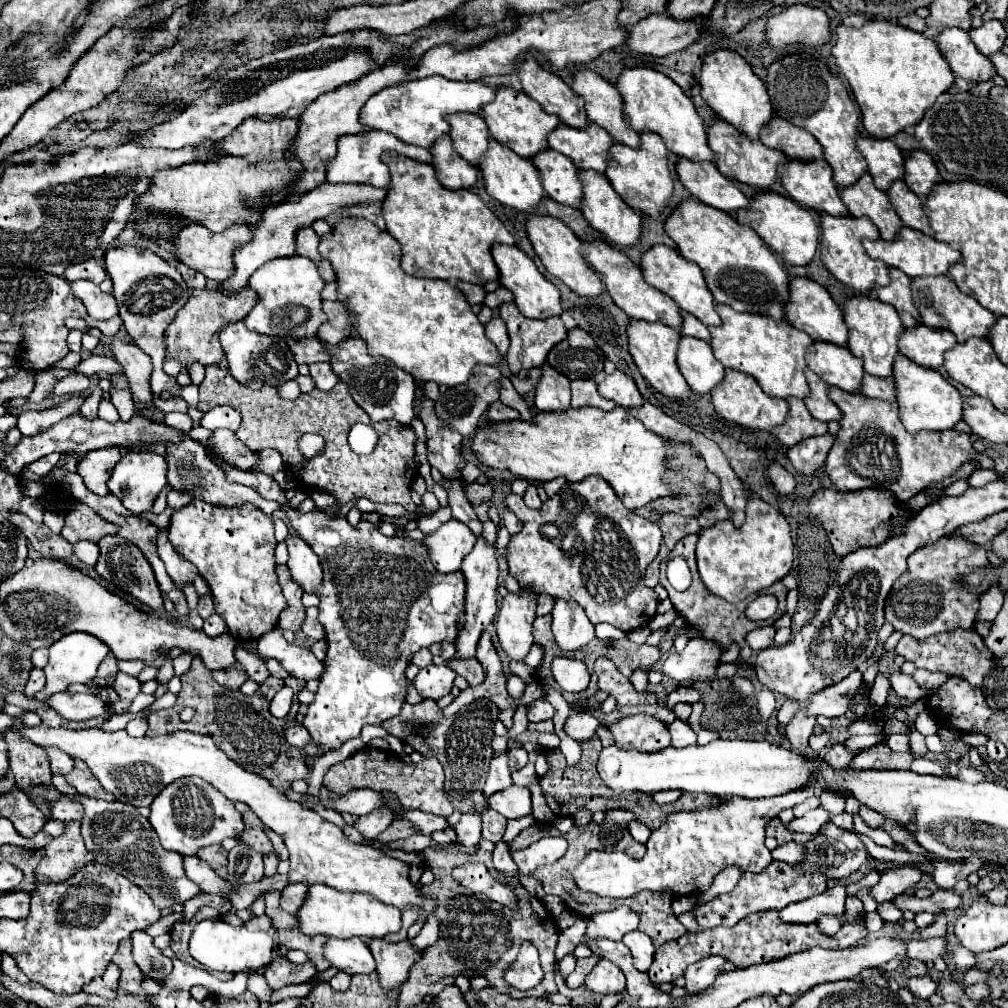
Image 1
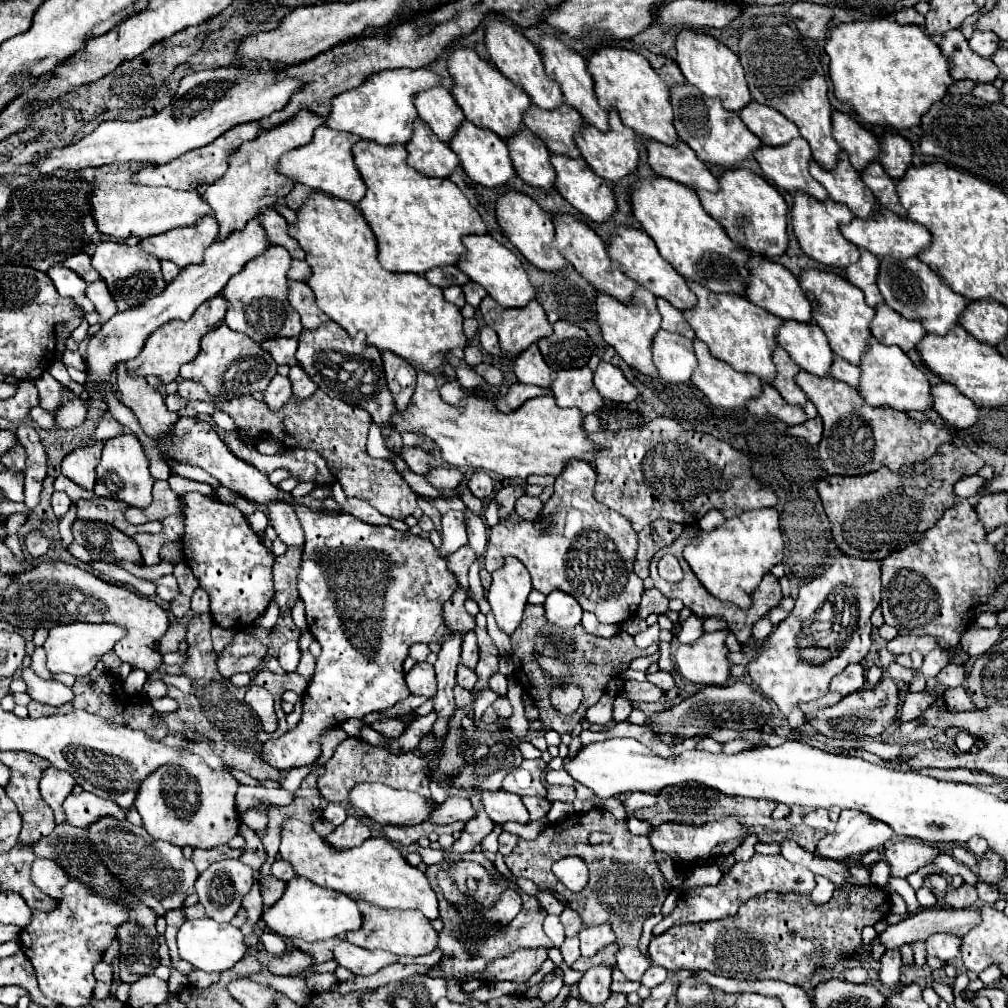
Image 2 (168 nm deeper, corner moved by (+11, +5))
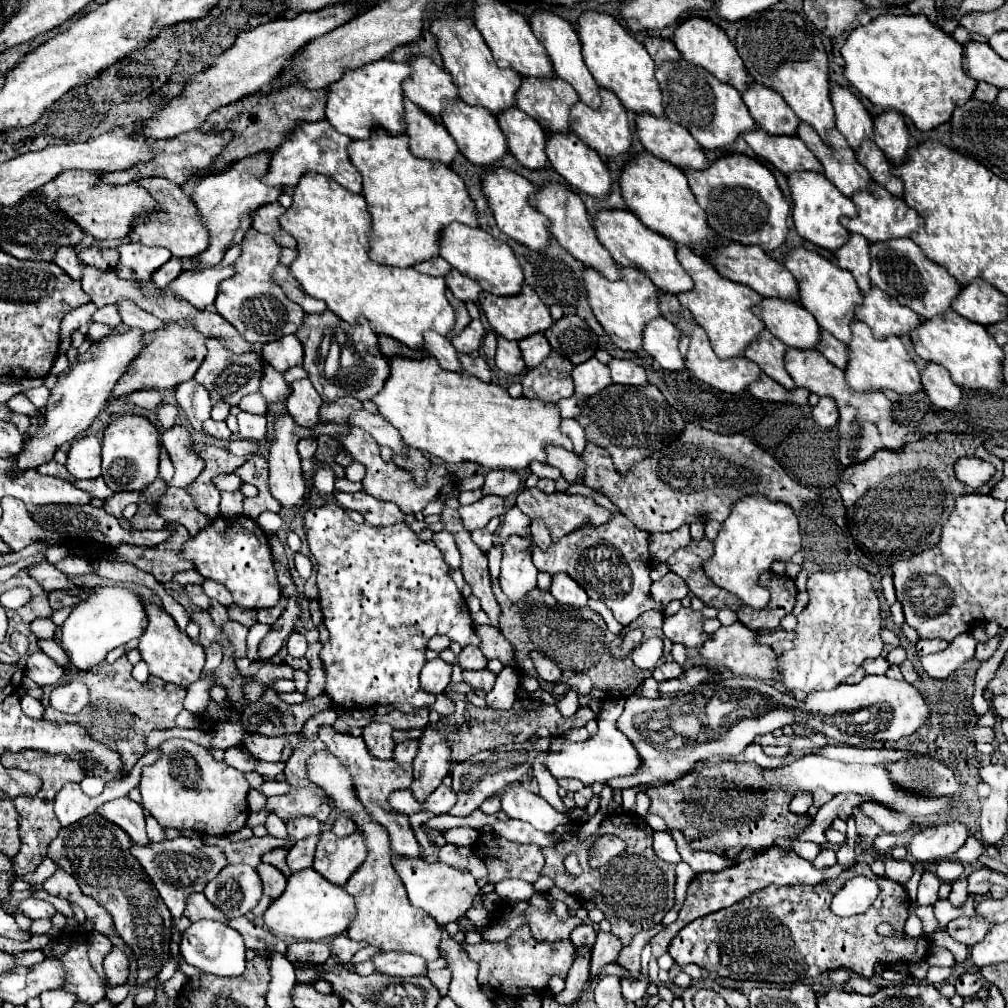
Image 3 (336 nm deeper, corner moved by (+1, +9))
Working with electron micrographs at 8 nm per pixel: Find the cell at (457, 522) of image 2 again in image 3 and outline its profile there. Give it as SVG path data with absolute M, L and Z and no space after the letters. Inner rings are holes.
M481 497L477 503L459 507L459 515L461 515L461 523L467 531L475 531L481 529L489 523L489 519L497 517L497 515L505 513L505 499L503 497Z

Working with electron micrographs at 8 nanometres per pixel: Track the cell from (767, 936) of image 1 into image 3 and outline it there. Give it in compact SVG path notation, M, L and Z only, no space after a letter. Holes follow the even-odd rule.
M857 863L849 871L845 871L845 877L835 879L833 889L829 889L825 883L819 885L791 885L791 887L765 887L763 891L755 891L755 895L747 897L743 903L737 903L735 907L727 907L723 911L705 915L703 919L695 919L689 925L685 925L675 939L669 945L669 955L675 959L679 967L685 967L689 963L695 963L703 969L707 969L711 975L717 977L731 977L735 981L763 981L763 983L799 983L809 977L817 977L823 971L831 969L849 969L863 977L873 977L873 965L881 961L883 965L891 967L897 963L915 963L927 955L927 941L925 937L911 939L903 933L903 923L909 914L911 901L903 885L879 877L879 897L877 901L861 915L843 919L833 915L831 911L831 899L835 891L851 877L855 875L871 875L871 869L867 863ZM879 923L889 923L897 929L897 935L893 937L881 937L875 929Z

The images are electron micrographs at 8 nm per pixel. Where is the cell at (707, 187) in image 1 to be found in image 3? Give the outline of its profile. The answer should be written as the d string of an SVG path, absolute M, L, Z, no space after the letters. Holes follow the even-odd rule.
M653 115L637 117L637 135L649 153L679 169L701 171L709 167L709 161L695 137L669 119Z

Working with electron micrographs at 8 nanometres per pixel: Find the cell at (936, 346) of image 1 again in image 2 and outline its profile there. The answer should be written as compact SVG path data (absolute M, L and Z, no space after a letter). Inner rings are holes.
M881 305L873 309L875 309L875 317L869 329L879 343L897 345L903 351L911 351L925 335L925 329L921 327L921 323L909 321L903 315L897 315L897 311L893 311L891 307Z

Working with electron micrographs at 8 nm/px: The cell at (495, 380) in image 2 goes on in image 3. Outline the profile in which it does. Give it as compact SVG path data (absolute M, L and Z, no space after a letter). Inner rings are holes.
M459 353L459 359L461 359L461 363L463 363L463 369L465 369L469 375L479 377L481 381L493 381L493 369L489 367L489 363L487 363L483 357L473 359L471 355Z

